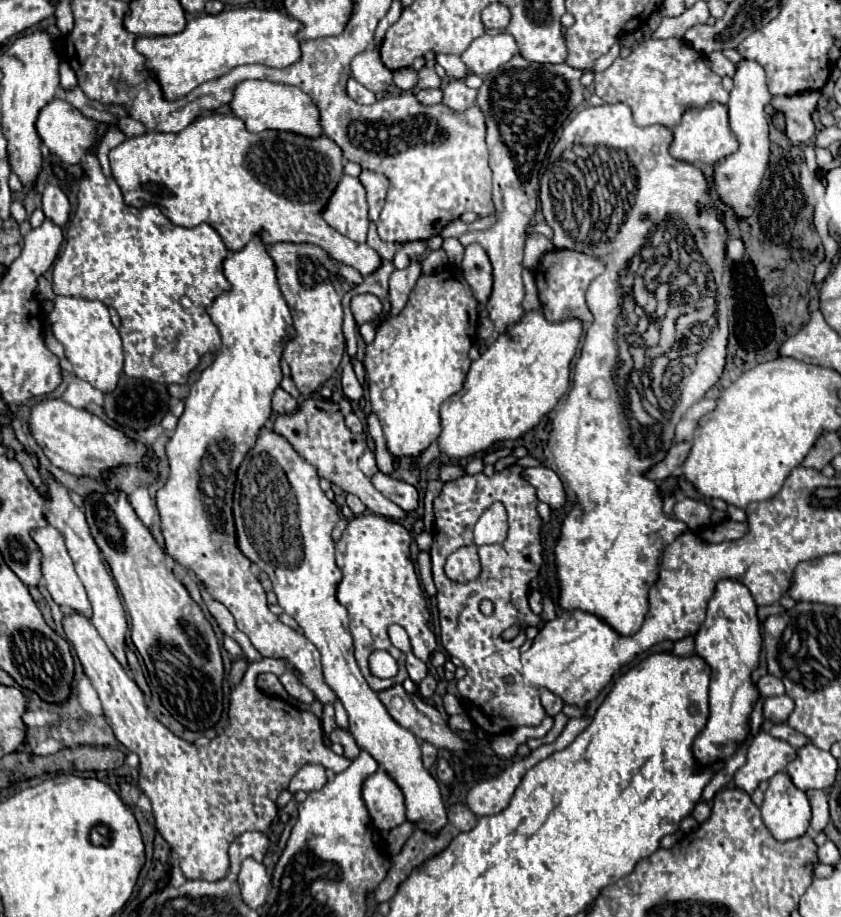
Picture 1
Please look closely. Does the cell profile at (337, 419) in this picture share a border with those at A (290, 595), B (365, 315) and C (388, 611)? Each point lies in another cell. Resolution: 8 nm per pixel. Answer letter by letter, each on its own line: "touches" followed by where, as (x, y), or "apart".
A: touches (296, 451)
B: apart
C: touches (383, 516)

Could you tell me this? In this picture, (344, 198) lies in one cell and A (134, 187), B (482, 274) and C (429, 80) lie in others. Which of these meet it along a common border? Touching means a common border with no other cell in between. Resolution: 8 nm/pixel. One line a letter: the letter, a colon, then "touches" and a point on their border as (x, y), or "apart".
A: touches (330, 225)
B: apart
C: apart

